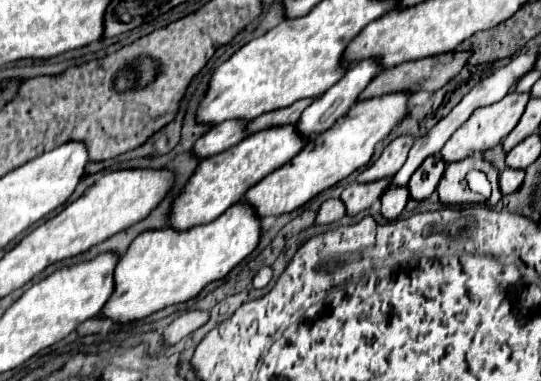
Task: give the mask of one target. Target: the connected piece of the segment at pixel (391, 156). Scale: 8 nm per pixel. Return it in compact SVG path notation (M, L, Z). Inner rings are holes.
M398 136L396 140L392 140L386 146L382 156L374 164L370 164L368 168L364 168L358 174L356 180L358 182L374 182L374 180L394 176L402 168L402 164L406 162L406 156L408 156L408 150L412 148L412 144L414 144L412 136Z

